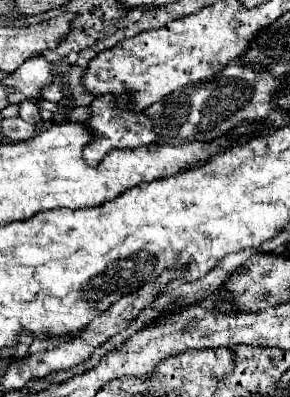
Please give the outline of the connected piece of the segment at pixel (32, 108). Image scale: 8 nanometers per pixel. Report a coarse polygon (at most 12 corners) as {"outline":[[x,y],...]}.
{"outline":[[20,104],[20,118],[38,124],[40,112],[36,104]]}

